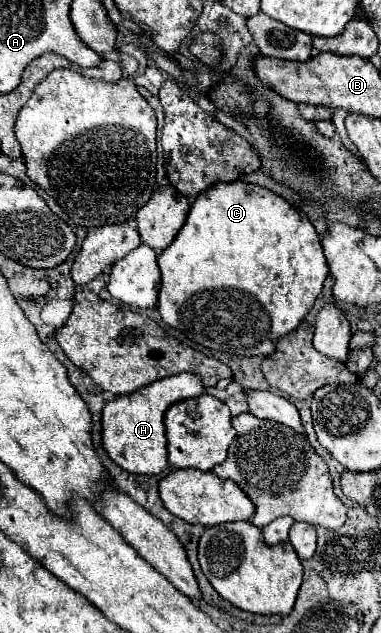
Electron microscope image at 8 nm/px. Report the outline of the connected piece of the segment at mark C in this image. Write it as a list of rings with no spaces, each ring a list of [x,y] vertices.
[[[244,181],[218,183],[212,189],[204,191],[200,197],[196,197],[184,227],[178,231],[174,241],[158,257],[158,267],[162,271],[162,285],[160,285],[160,293],[158,293],[158,311],[160,311],[162,321],[166,325],[182,331],[186,337],[194,339],[194,343],[198,343],[206,349],[244,355],[244,357],[272,355],[278,339],[288,335],[290,331],[294,331],[304,321],[304,317],[310,313],[310,309],[312,309],[314,301],[318,299],[318,295],[322,293],[322,285],[328,277],[328,265],[326,265],[326,259],[324,259],[320,237],[318,237],[316,229],[312,227],[312,223],[308,221],[308,217],[304,213],[300,213],[298,209],[294,209],[286,199],[272,193],[270,189],[260,187],[260,185],[252,185],[252,183],[244,183]]]

